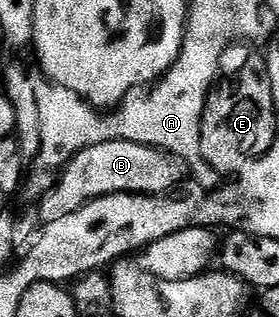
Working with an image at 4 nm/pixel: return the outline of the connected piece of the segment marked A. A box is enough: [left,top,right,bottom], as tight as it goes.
[37,42,221,158]

